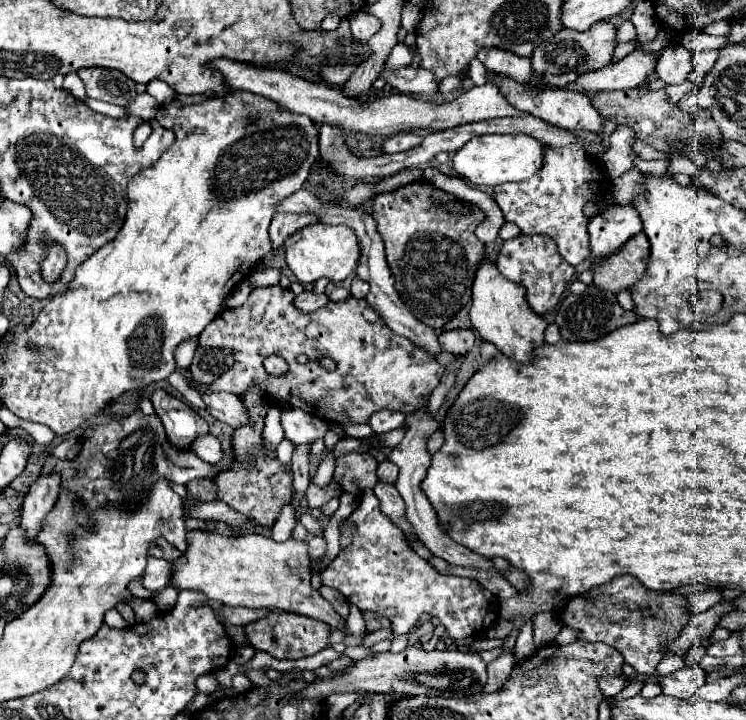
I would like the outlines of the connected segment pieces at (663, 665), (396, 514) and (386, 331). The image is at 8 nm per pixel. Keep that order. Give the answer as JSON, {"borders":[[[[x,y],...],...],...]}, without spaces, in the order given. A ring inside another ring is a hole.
{"borders":[[[[667,655],[663,657],[657,666],[657,672],[660,676],[668,675],[684,666],[684,660],[681,657],[677,655]]],[[[379,481],[379,483],[373,487],[373,493],[375,493],[377,499],[381,501],[381,511],[383,511],[383,515],[389,517],[389,519],[393,521],[393,525],[397,525],[401,531],[417,537],[415,531],[413,531],[413,527],[409,525],[409,521],[407,521],[407,517],[405,517],[405,501],[401,499],[399,491],[397,491],[391,483],[381,483],[381,481]]],[[[279,285],[273,287],[261,287],[253,289],[249,299],[241,309],[225,309],[203,333],[199,335],[199,345],[203,347],[227,347],[235,355],[233,367],[219,377],[211,389],[213,391],[227,391],[233,395],[241,395],[247,387],[259,385],[261,393],[267,403],[277,405],[277,407],[291,407],[291,399],[301,399],[301,407],[319,419],[335,421],[335,423],[367,423],[369,417],[381,409],[391,409],[399,411],[403,415],[413,413],[423,401],[429,397],[429,393],[439,385],[439,379],[443,375],[443,367],[431,359],[429,353],[421,347],[415,347],[407,337],[395,335],[385,321],[367,305],[365,299],[355,299],[349,297],[345,301],[337,303],[327,303],[319,311],[313,313],[301,313],[293,307],[295,295],[289,289],[283,289]],[[299,353],[305,353],[309,361],[305,365],[299,365],[295,357]],[[269,355],[281,355],[289,371],[281,377],[271,375],[265,371],[263,361]],[[329,357],[335,361],[335,369],[327,371],[319,359]]]]}

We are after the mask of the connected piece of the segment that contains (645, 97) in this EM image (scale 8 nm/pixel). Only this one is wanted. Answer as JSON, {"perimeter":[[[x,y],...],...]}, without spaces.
{"perimeter":[[[639,85],[635,89],[623,89],[623,91],[603,91],[595,93],[591,99],[593,107],[599,111],[603,119],[613,119],[619,125],[627,125],[635,131],[637,139],[645,141],[647,145],[655,147],[657,151],[663,151],[669,157],[691,157],[693,151],[699,151],[703,155],[711,155],[713,147],[719,147],[723,143],[723,135],[719,133],[719,127],[713,123],[709,111],[699,111],[693,119],[677,105],[671,105],[665,91],[645,91],[645,85]]]}

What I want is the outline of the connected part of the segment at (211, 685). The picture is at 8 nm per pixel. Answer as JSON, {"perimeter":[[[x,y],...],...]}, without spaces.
{"perimeter":[[[209,673],[209,675],[201,675],[199,681],[195,681],[195,685],[197,685],[197,691],[211,695],[211,693],[217,689],[217,679],[213,677],[213,673]]]}

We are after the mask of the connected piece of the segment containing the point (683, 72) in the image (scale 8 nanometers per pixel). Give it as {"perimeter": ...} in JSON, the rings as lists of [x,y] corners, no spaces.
{"perimeter":[[[667,45],[657,59],[657,75],[665,83],[683,83],[691,73],[691,53],[685,45]]]}

